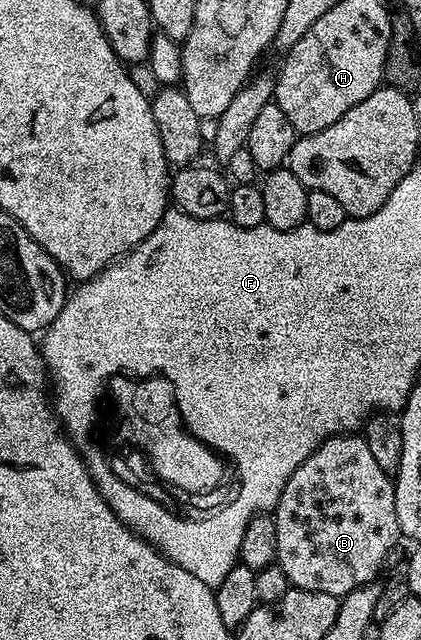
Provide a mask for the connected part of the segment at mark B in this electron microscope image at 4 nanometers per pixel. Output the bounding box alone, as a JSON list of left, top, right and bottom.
[274,436,401,598]

